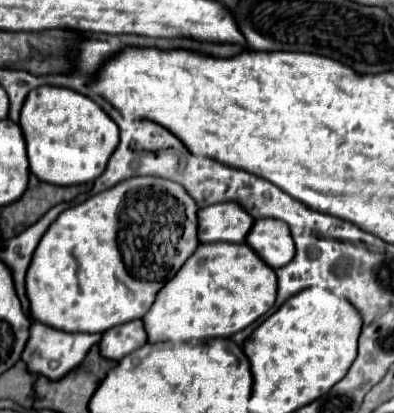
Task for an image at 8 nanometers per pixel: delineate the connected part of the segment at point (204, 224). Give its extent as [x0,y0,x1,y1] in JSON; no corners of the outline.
[198,202,254,242]

